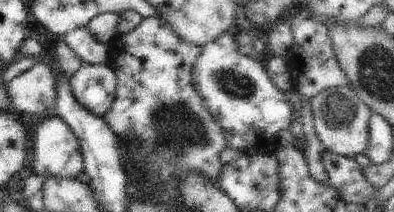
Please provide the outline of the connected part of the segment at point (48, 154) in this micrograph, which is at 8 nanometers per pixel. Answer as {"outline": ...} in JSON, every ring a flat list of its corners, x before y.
{"outline":[[59,116,45,118,35,130,33,172,45,178,75,180,85,172,81,145]]}

